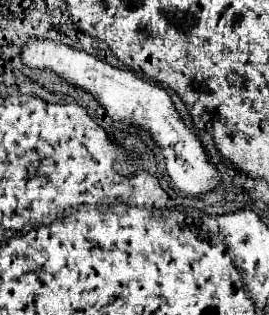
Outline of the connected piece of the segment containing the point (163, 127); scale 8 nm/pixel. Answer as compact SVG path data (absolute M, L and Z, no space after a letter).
M48 39L28 41L28 45L22 49L22 61L34 69L50 69L66 81L82 87L84 91L90 91L106 109L106 115L112 121L128 121L132 127L144 127L150 133L156 147L162 151L166 161L166 173L180 191L200 197L204 193L214 191L220 185L222 175L218 173L216 165L210 163L210 153L206 151L202 139L182 121L170 95L162 87L136 77L128 69L116 69L84 51L76 51L66 47L64 43Z

